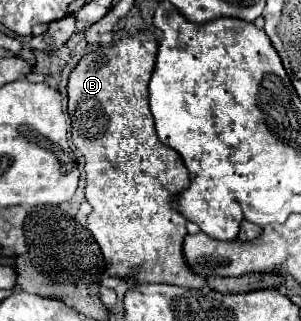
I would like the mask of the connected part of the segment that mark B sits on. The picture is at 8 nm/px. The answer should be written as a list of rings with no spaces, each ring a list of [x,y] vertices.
[[[139,30],[135,36],[117,40],[109,46],[99,46],[95,52],[81,58],[69,76],[67,92],[69,116],[73,122],[73,144],[85,156],[85,198],[93,206],[93,212],[87,216],[87,224],[103,252],[105,268],[111,276],[129,278],[129,284],[165,282],[205,288],[205,278],[195,276],[183,262],[181,246],[187,234],[187,220],[169,206],[171,196],[175,198],[175,194],[189,186],[189,172],[181,156],[159,140],[153,114],[149,112],[147,84],[155,66],[157,46],[157,38],[151,30]]]

